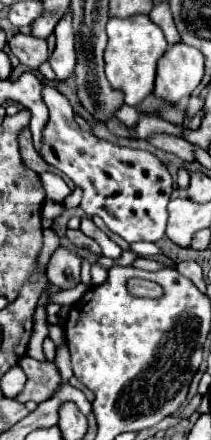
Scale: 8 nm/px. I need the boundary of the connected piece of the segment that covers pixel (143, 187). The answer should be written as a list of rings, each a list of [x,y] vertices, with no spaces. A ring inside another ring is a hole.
[[[43,85],[41,95],[49,107],[43,159],[83,189],[81,209],[89,217],[99,215],[109,231],[121,235],[129,243],[161,239],[165,235],[167,203],[173,191],[167,165],[149,151],[119,147],[103,139],[99,141],[95,135],[83,131],[75,121],[71,103],[55,87]]]

